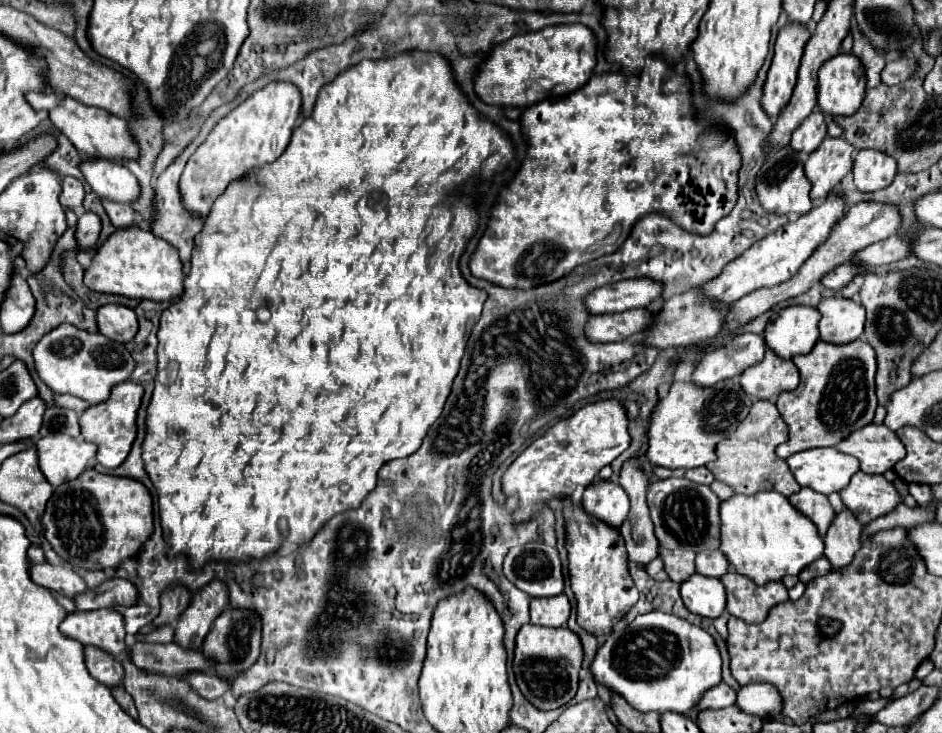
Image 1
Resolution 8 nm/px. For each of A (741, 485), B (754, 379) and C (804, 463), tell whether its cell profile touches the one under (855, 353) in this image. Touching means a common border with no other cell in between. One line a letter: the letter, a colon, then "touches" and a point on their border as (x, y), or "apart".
A: touches (787, 437)
B: touches (797, 385)
C: touches (810, 449)

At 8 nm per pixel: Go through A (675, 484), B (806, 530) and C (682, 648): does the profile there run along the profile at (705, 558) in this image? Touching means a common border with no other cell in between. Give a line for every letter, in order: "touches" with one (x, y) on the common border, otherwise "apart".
A: touches (707, 550)
B: touches (725, 558)
C: apart

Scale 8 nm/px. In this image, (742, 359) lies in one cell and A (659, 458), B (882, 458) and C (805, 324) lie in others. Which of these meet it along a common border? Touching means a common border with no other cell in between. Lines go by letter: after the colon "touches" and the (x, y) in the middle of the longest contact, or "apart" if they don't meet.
A: touches (714, 384)
B: apart
C: touches (765, 342)

